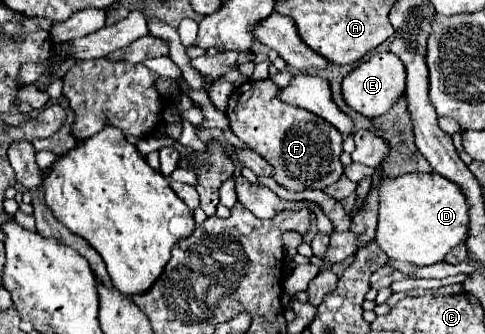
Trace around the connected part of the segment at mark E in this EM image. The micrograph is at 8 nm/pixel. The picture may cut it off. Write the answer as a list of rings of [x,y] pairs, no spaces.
[[[377,52],[363,64],[359,64],[353,72],[349,72],[341,82],[341,94],[343,100],[359,114],[373,118],[379,114],[385,114],[397,98],[401,98],[405,92],[405,66],[393,56],[391,52]]]

